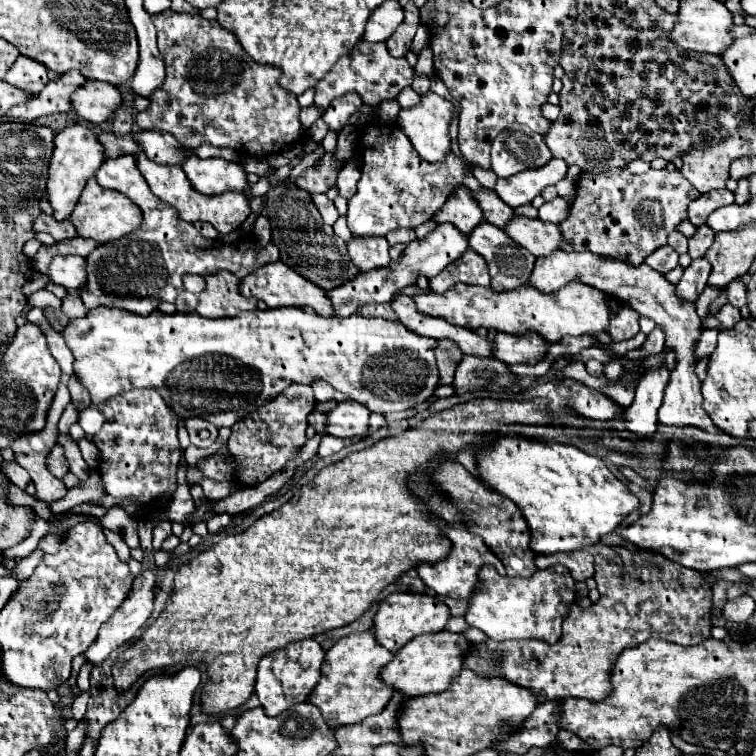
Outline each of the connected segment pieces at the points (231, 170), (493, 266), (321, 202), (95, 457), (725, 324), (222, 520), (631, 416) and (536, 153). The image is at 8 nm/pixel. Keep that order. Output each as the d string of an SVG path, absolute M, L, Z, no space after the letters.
M189 157L183 163L183 171L187 173L191 185L205 195L221 195L225 191L247 191L247 171L235 163L225 159L199 159Z
M481 221L473 231L471 231L471 241L469 247L473 251L477 251L489 267L489 275L491 275L491 289L495 291L511 291L517 289L519 285L527 283L527 277L531 275L533 263L535 263L535 255L531 255L527 249L523 249L519 243L515 243L503 229L495 227L495 225L487 225L485 221Z
M311 193L311 199L313 199L315 207L319 209L319 213L321 213L323 221L325 221L327 225L333 225L333 223L337 221L337 217L339 217L337 207L333 205L333 201L329 201L325 193Z
M87 438L77 441L77 444L81 451L82 457L89 465L89 468L93 470L98 469L100 453L95 444Z
M723 305L715 315L709 317L711 319L711 327L717 327L719 331L725 331L725 329L731 329L735 323L741 321L741 315L739 315L739 309L735 309L733 305Z
M223 513L223 515L215 515L213 519L209 519L209 533L217 533L219 529L223 529L223 527L227 527L229 525L229 519L231 519L231 515L229 513Z
M665 367L643 373L635 389L635 399L625 411L629 431L637 435L651 435L657 431L657 409L661 407L667 381L669 371Z
M525 125L509 127L509 133L499 133L491 149L491 169L497 177L511 177L525 169L545 165L553 155L545 145L543 135Z

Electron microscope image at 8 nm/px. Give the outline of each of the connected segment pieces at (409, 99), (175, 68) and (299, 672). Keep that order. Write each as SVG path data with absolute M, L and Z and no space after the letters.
M407 87L407 89L403 89L403 93L399 95L399 105L403 107L403 109L409 109L409 107L415 107L415 105L419 105L419 101L421 101L421 95L417 93L417 91L413 91L411 87Z
M171 9L151 15L157 29L157 47L165 61L165 81L149 97L151 105L135 115L135 123L143 131L167 131L183 141L189 149L197 149L203 143L215 147L229 147L233 151L245 151L255 157L277 155L285 143L295 143L305 137L299 121L301 105L293 93L279 85L281 69L273 65L255 63L249 53L239 45L235 35L223 29L217 21L207 21L201 15L175 13Z
M301 639L295 641L283 649L277 649L275 653L269 653L261 659L259 671L257 671L257 685L255 693L271 717L287 711L299 701L307 701L313 687L319 683L321 677L321 663L323 663L325 651L315 639Z

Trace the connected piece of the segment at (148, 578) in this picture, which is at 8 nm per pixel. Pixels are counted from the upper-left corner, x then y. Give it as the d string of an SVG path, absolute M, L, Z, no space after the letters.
M145 569L139 577L135 577L133 581L133 589L127 595L127 601L123 601L123 605L111 615L111 621L103 623L103 629L99 629L97 641L85 651L87 661L93 661L95 665L103 663L111 653L115 653L121 645L125 645L129 639L133 639L137 635L137 631L147 623L147 619L151 617L153 611L153 599L155 599L155 573L153 569Z

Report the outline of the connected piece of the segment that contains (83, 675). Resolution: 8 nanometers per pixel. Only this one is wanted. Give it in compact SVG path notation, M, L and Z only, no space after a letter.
M85 663L78 674L77 686L81 692L86 692L90 690L90 672L94 665L92 663Z

